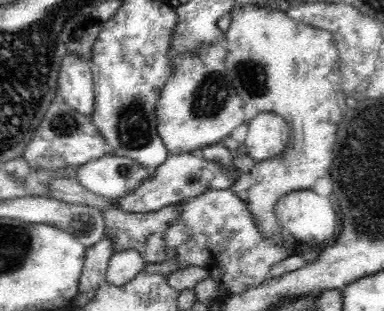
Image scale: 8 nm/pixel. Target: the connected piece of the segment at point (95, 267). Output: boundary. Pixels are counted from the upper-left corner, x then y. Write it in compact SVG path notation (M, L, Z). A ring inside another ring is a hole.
M103 236L100 238L97 244L87 248L85 251L85 261L83 264L82 274L79 278L79 292L96 288L96 286L105 280L105 274L107 271L107 266L109 265L110 257L114 254L114 244L115 242L113 242L113 238L109 238L109 236Z

